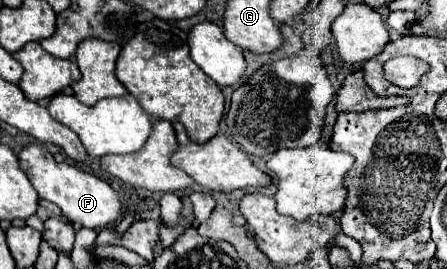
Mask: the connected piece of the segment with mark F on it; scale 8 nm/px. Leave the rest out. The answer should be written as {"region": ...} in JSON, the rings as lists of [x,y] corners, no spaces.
{"region":[[[44,144],[26,146],[18,158],[20,158],[20,168],[26,170],[26,176],[30,178],[38,196],[48,202],[54,202],[72,224],[78,224],[82,228],[92,228],[98,232],[106,226],[116,224],[122,218],[124,208],[120,204],[116,190],[112,190],[104,180],[84,170],[78,170],[68,162],[56,162]]]}

